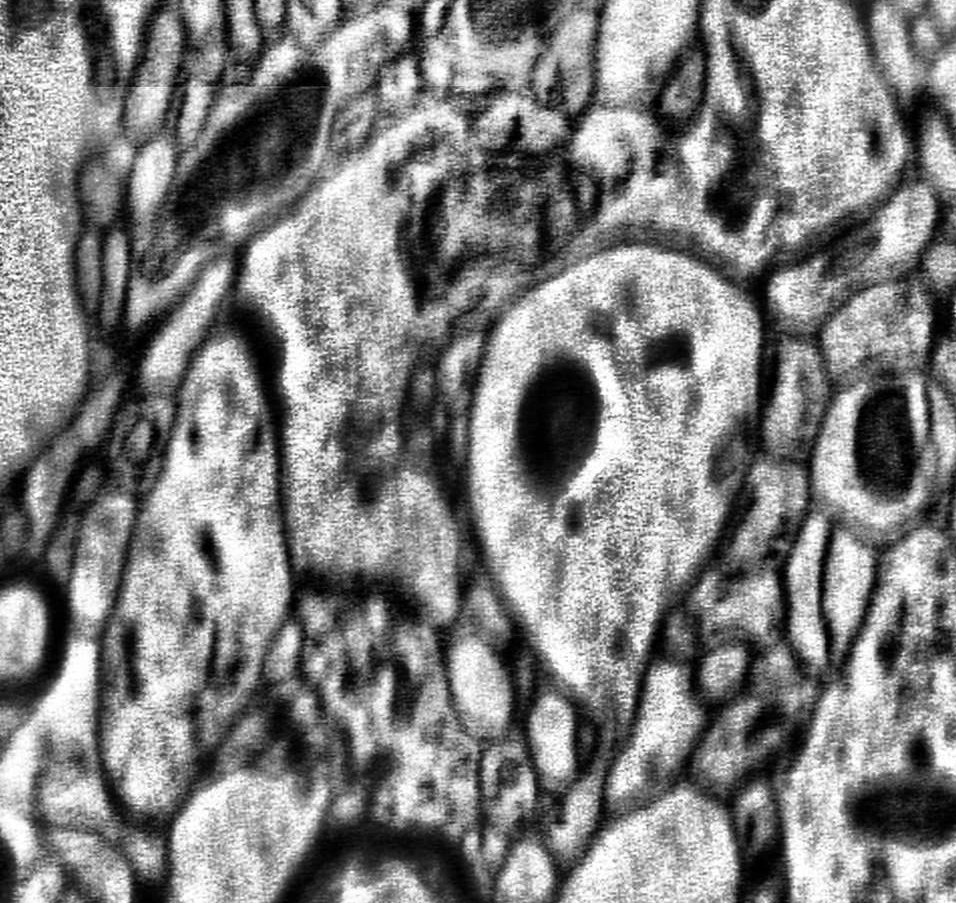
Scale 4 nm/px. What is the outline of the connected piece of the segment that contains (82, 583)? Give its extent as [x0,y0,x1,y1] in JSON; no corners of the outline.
[67,492,138,630]

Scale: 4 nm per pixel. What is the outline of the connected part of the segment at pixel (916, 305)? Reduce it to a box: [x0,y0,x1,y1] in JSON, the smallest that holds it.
[818,280,936,377]

